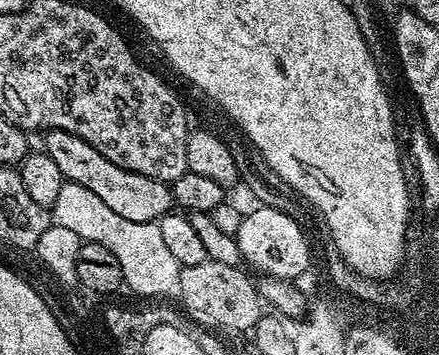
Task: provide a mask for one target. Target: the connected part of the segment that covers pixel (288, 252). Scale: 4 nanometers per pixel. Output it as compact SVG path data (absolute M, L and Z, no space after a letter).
M253 207L250 213L248 210L241 218L236 239L242 262L250 270L258 269L258 274L278 277L280 281L293 281L309 269L310 238L301 226L279 211L264 207Z

